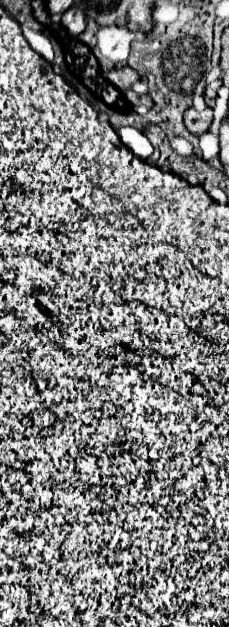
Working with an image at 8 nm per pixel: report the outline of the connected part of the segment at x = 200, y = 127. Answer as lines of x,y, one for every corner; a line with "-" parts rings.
190,107
184,113
184,125
192,135
204,135
208,131
212,123
212,109
204,109
204,111
196,111
194,107

